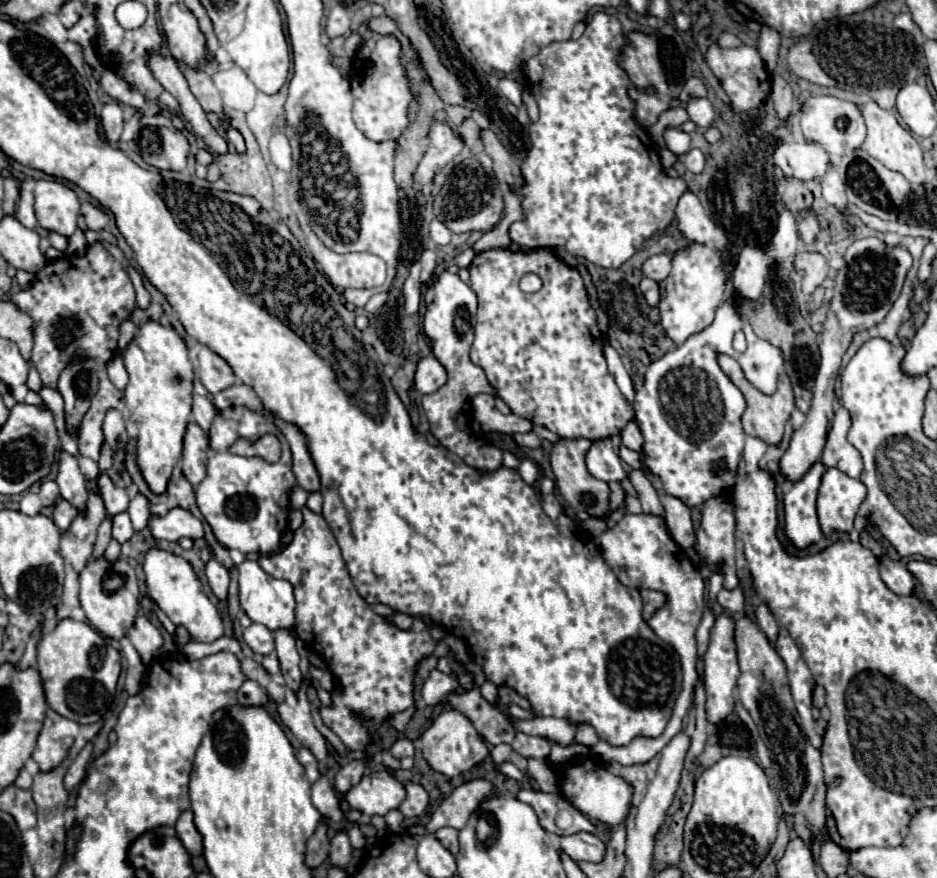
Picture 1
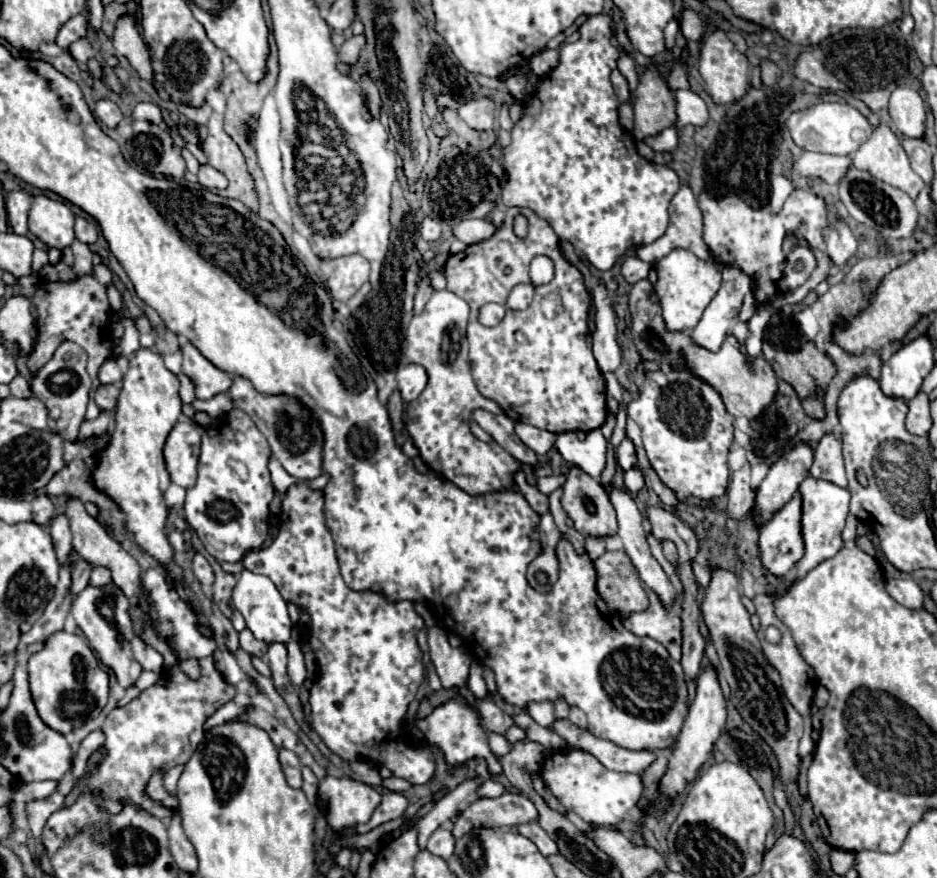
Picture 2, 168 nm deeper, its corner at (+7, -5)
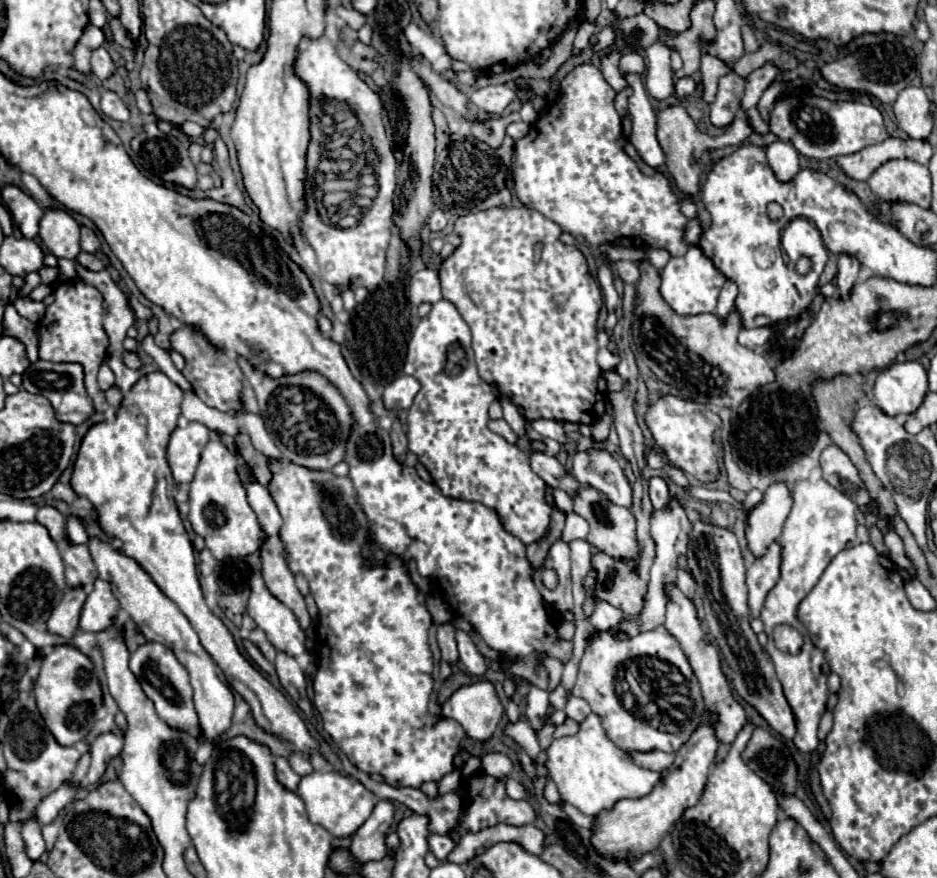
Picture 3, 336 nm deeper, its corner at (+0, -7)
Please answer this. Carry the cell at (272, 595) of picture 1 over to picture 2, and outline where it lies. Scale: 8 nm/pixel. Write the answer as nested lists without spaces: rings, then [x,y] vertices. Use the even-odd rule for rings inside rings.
[[[243,570],[237,576],[237,586],[233,590],[233,606],[243,614],[247,628],[255,634],[257,640],[263,640],[267,644],[271,644],[271,642],[287,644],[293,622],[287,612],[287,602],[281,598],[279,590],[275,588],[275,584],[269,578],[253,574],[249,570]]]

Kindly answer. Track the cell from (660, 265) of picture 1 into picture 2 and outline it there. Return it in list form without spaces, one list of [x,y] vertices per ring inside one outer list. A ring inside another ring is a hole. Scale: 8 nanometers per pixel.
[[[631,256],[631,258],[625,258],[623,264],[621,264],[621,276],[623,276],[629,284],[635,284],[635,282],[647,278],[649,270],[651,270],[651,266],[649,266],[647,262],[643,262],[643,260],[639,260],[639,258],[633,258],[633,256]]]

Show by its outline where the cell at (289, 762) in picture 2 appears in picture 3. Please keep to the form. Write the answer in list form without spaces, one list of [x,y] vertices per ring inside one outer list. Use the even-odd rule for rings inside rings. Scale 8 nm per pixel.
[[[278,756],[276,760],[274,760],[274,764],[276,764],[276,774],[278,774],[278,780],[288,788],[288,790],[296,790],[298,788],[298,784],[300,784],[300,776],[290,768],[290,762],[288,762],[288,758],[282,758],[282,756]]]

